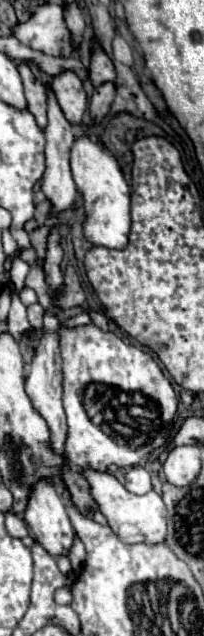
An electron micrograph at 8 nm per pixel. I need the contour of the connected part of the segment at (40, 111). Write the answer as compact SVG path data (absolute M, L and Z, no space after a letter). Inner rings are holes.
M27 63L19 65L19 73L23 79L25 87L25 97L27 97L27 109L35 117L37 125L41 129L47 127L47 101L49 101L49 89L41 81L35 79L31 67Z

